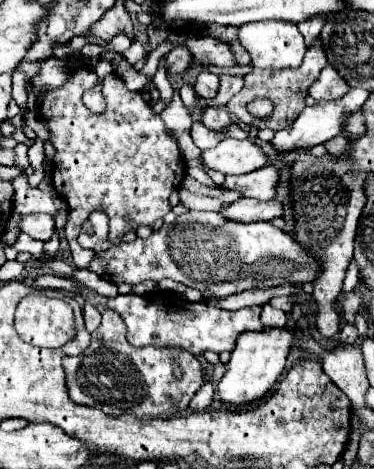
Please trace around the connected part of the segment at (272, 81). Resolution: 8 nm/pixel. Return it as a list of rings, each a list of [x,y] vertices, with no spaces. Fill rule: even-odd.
[[[320,39],[316,41],[314,47],[308,47],[302,67],[300,69],[284,69],[284,71],[274,71],[274,69],[252,69],[248,75],[244,75],[244,87],[240,93],[236,93],[230,101],[228,101],[228,109],[232,115],[236,115],[242,123],[256,127],[256,129],[272,129],[272,131],[280,131],[286,129],[288,125],[292,125],[296,121],[296,117],[304,111],[306,107],[306,97],[308,97],[308,87],[318,79],[322,67],[326,65],[326,55],[324,49],[320,47]],[[256,97],[268,97],[274,103],[274,115],[266,121],[256,121],[254,117],[248,117],[248,101],[256,99]]]

